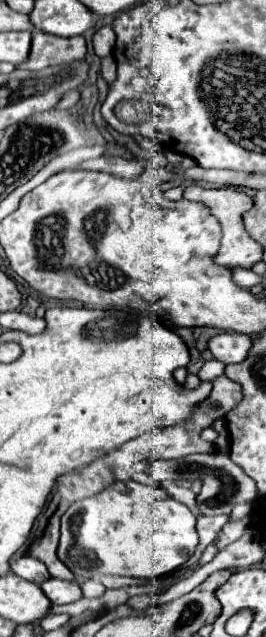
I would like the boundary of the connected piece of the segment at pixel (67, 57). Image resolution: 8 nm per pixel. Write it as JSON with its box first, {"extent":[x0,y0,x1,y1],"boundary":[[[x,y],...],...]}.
{"extent":[18,31,86,71],"boundary":[[[44,31],[32,33],[32,53],[30,59],[24,65],[18,65],[22,69],[40,71],[48,65],[60,65],[60,63],[72,63],[76,59],[82,59],[86,55],[86,41],[82,35],[76,37],[58,37]]]}

